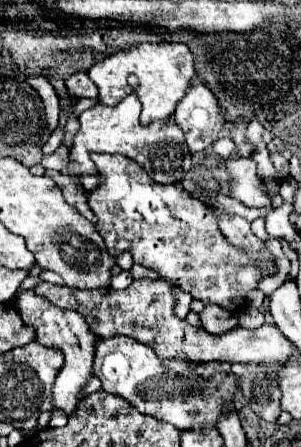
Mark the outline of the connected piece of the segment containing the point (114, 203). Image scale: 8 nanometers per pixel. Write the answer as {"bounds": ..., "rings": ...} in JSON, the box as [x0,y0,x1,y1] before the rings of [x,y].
{"bounds":[89,154,275,312],"rings":[[[93,154],[93,162],[97,164],[97,168],[99,168],[99,176],[101,176],[101,182],[99,182],[99,186],[89,194],[89,206],[91,206],[91,210],[95,212],[95,216],[97,216],[97,232],[105,238],[105,245],[107,250],[109,250],[109,254],[113,254],[115,258],[123,252],[123,250],[129,250],[131,254],[133,254],[133,260],[137,262],[137,264],[141,264],[141,266],[147,266],[147,268],[155,268],[155,272],[157,272],[157,268],[159,268],[159,274],[161,276],[175,276],[175,280],[177,280],[177,284],[179,286],[183,286],[195,300],[201,300],[205,306],[209,306],[209,304],[217,304],[217,306],[223,306],[223,308],[233,308],[233,312],[241,312],[243,308],[247,304],[249,304],[249,300],[247,300],[247,294],[251,292],[251,290],[255,290],[257,288],[257,284],[265,278],[265,276],[273,276],[275,274],[275,270],[273,268],[261,268],[249,254],[247,254],[247,250],[243,250],[243,248],[237,248],[237,246],[233,246],[233,244],[229,244],[227,242],[227,238],[223,236],[223,232],[219,230],[219,222],[217,222],[217,216],[215,216],[215,212],[209,208],[209,206],[205,206],[203,202],[199,202],[197,198],[193,198],[191,194],[187,194],[183,188],[177,188],[175,184],[169,184],[169,186],[165,186],[165,184],[159,184],[159,182],[141,182],[139,178],[149,178],[149,174],[137,164],[137,162],[133,162],[131,158],[127,158],[127,156],[121,156],[121,154],[117,154],[117,156],[111,156],[111,154]]]}

